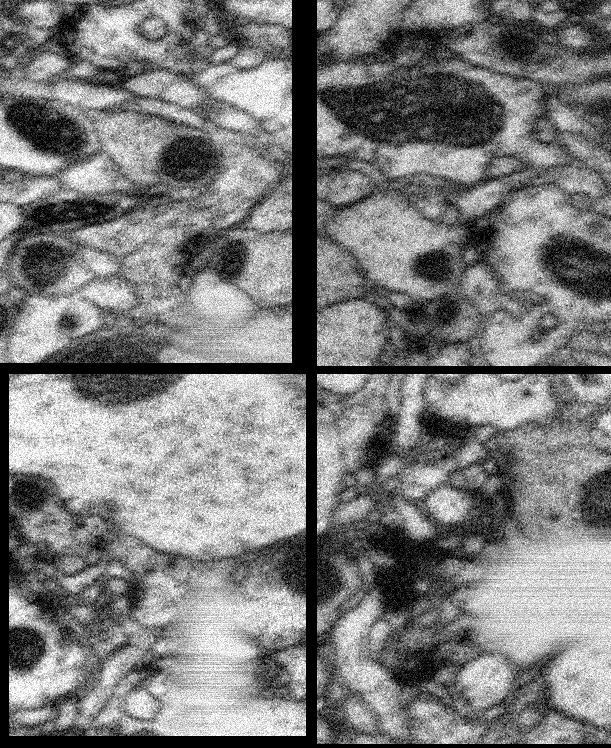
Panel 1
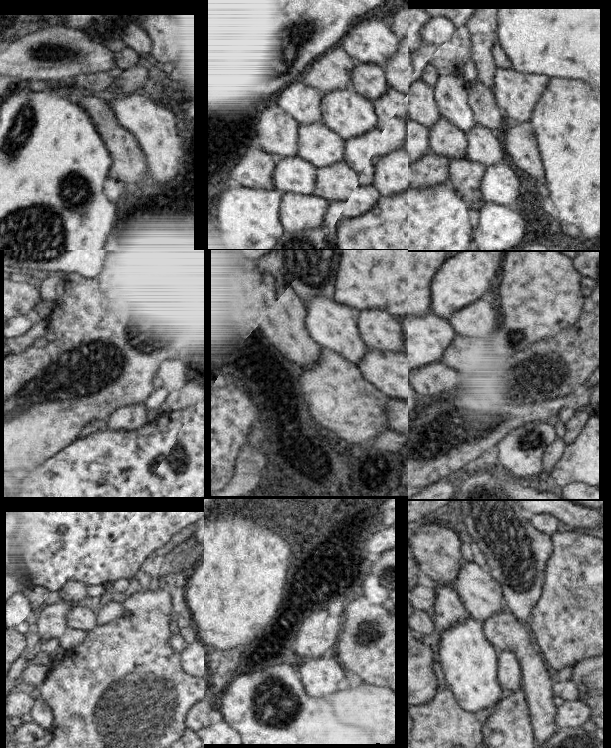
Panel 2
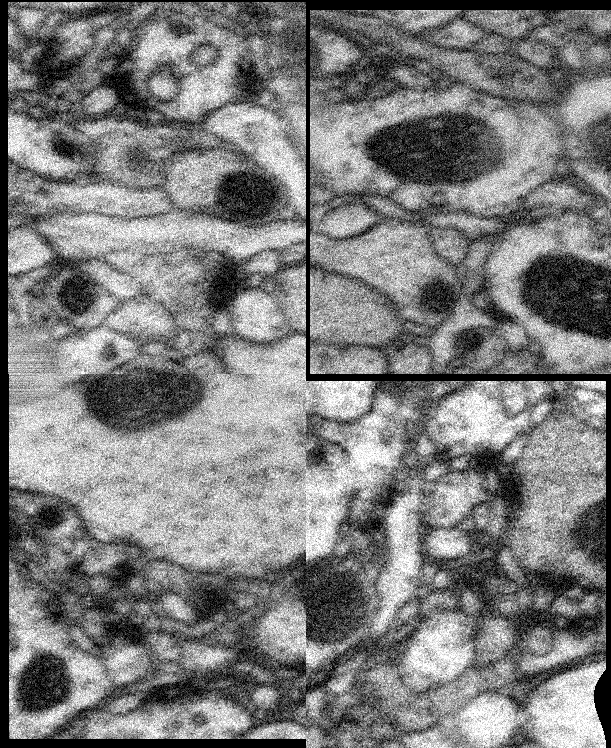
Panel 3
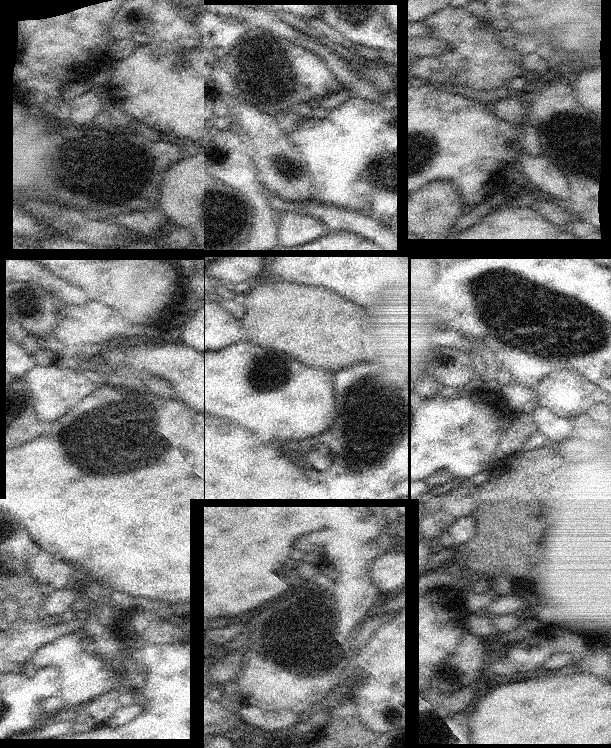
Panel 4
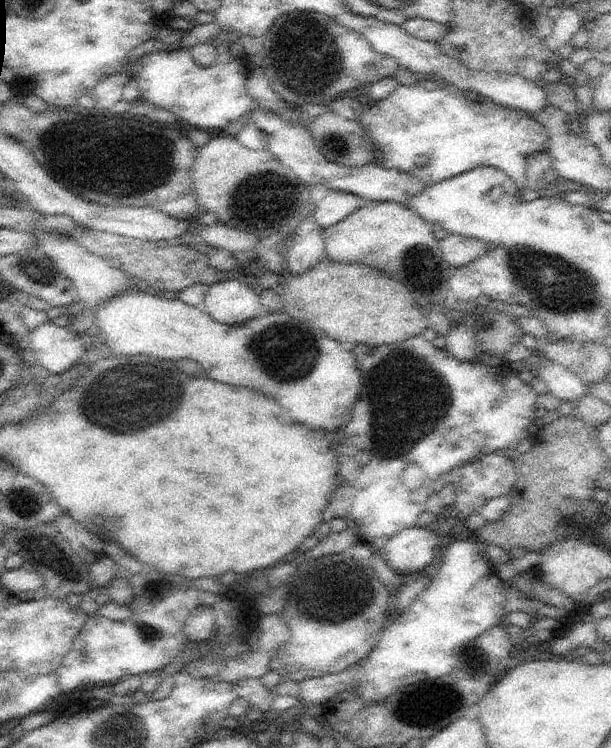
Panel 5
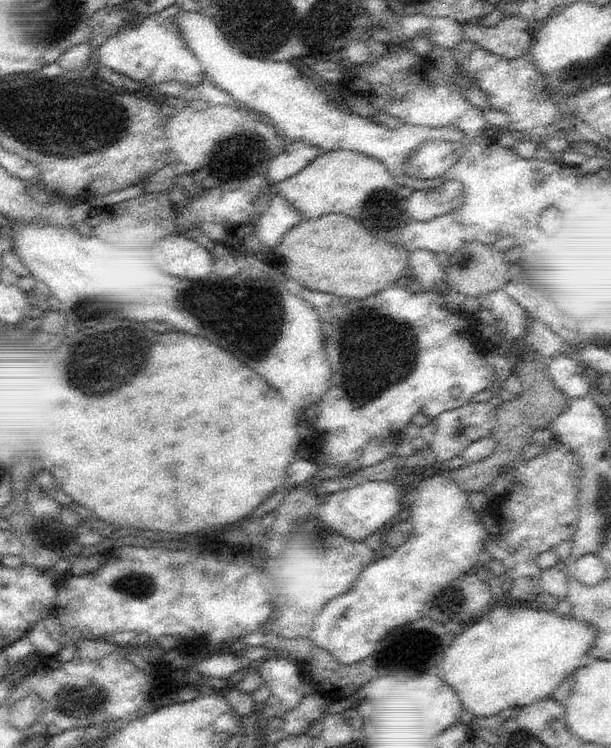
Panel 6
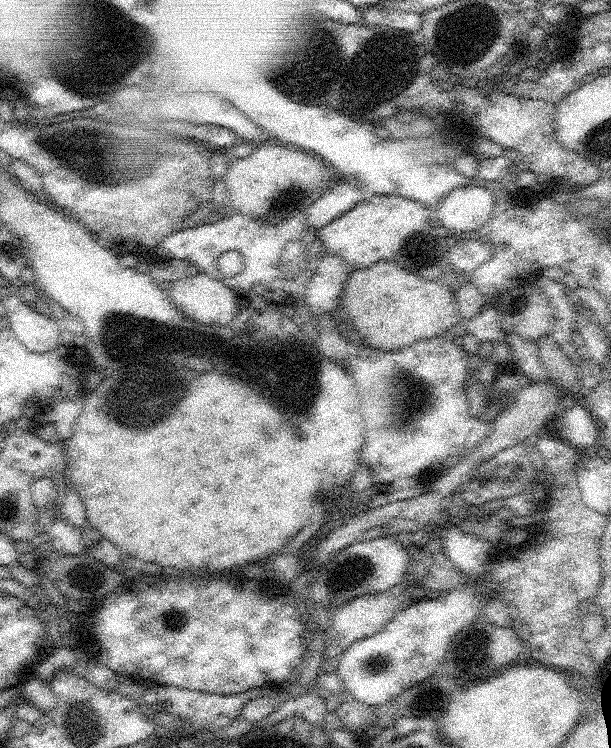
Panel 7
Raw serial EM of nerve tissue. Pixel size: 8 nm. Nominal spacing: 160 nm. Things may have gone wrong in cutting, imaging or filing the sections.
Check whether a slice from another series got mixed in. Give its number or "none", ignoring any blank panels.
2

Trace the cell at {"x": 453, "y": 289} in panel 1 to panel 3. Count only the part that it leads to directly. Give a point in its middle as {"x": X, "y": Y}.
{"x": 398, "y": 257}

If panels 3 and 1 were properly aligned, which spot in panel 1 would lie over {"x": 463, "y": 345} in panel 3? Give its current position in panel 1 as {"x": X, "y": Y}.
{"x": 445, "y": 309}

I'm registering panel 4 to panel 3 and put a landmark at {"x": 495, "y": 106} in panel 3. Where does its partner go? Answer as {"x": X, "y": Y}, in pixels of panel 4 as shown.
{"x": 456, "y": 110}

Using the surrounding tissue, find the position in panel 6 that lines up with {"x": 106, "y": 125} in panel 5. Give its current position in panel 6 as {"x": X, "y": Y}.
{"x": 61, "y": 88}

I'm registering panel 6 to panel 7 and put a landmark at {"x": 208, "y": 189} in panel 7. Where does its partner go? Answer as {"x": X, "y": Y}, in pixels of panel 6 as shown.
{"x": 166, "y": 148}

